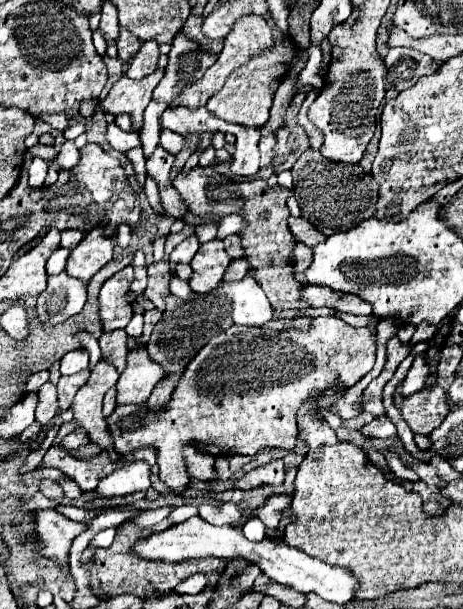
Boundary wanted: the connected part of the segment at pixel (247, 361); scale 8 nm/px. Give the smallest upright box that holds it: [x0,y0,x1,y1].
[107,316,375,492]

